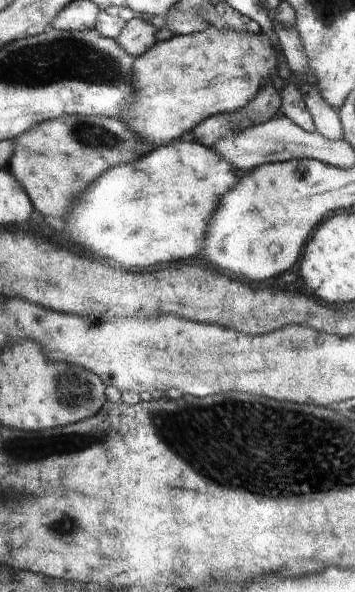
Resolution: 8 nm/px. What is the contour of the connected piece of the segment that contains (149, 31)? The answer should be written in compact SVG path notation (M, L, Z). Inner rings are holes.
M134 17L125 23L122 32L115 38L120 43L121 49L133 55L134 58L142 56L147 50L152 48L158 41L156 34L158 30L150 23L146 23L147 17Z

